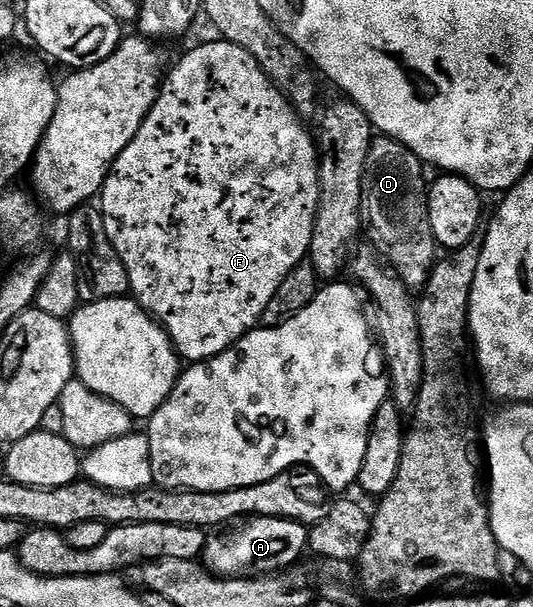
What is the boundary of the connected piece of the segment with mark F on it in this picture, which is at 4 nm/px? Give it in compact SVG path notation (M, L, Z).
M213 39L207 45L198 45L191 53L182 57L174 70L165 74L160 92L150 113L144 119L136 139L124 147L122 154L114 161L114 167L106 177L100 194L100 208L108 239L120 255L128 271L130 293L135 301L165 329L170 342L178 351L183 362L206 361L220 355L240 340L261 322L262 312L268 307L276 287L284 283L284 275L292 271L301 261L307 260L314 220L318 214L320 183L318 182L318 147L315 138L305 129L303 118L290 107L282 92L266 77L256 59L230 41Z

